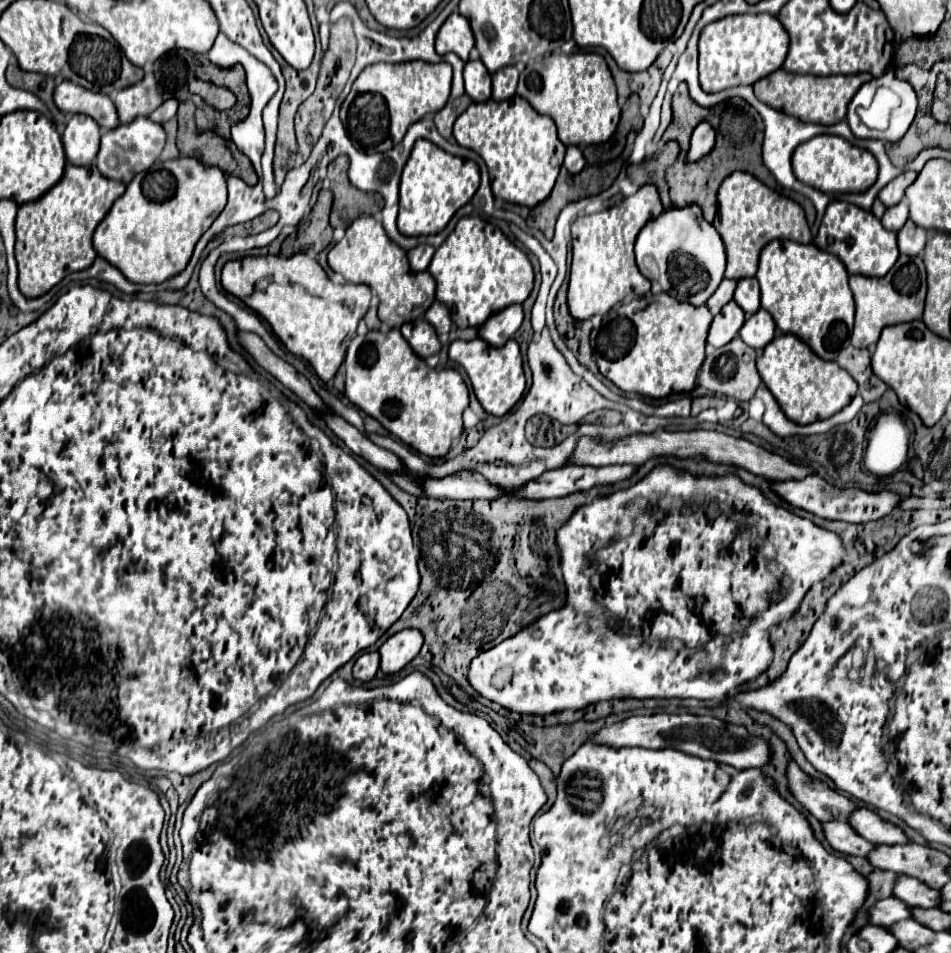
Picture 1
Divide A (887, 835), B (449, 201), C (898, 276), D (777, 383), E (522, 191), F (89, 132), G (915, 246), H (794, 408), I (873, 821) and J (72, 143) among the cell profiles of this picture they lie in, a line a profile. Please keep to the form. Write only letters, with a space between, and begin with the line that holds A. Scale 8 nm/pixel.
A I
B
C
D H
E
F J
G

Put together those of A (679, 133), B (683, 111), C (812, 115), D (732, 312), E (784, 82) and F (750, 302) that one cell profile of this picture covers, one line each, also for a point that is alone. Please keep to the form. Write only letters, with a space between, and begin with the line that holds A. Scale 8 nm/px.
A B
C E
D
F

